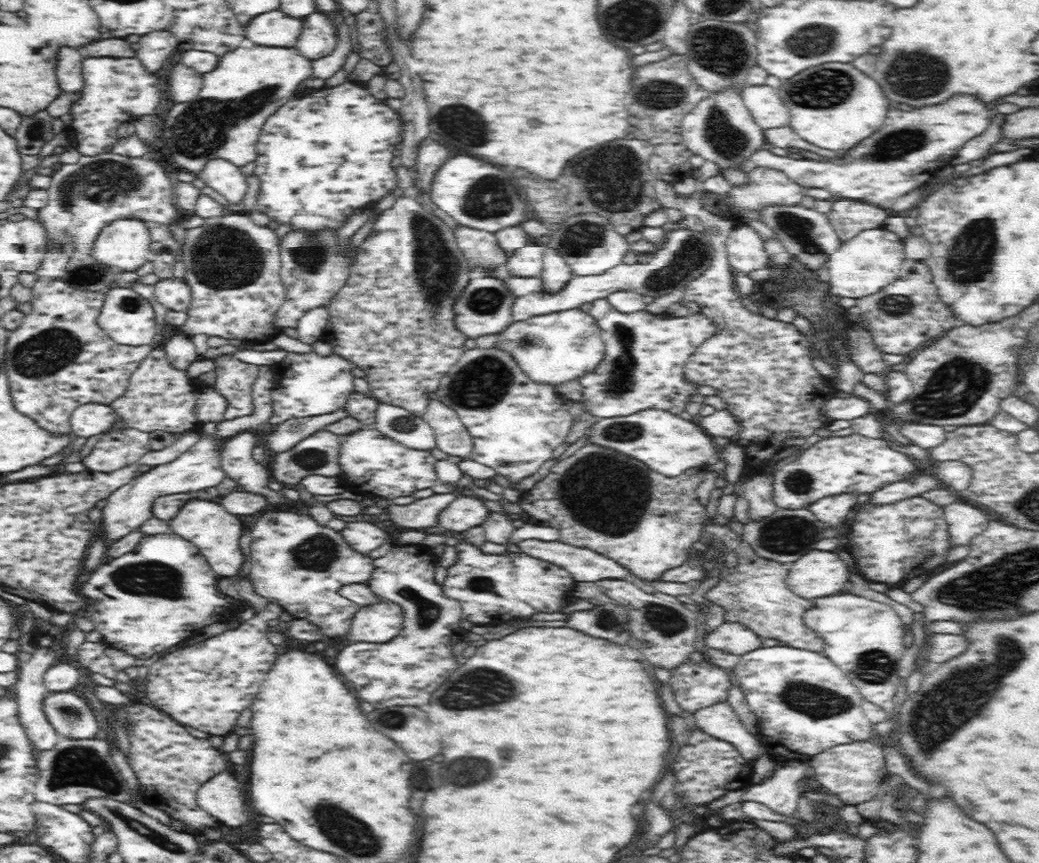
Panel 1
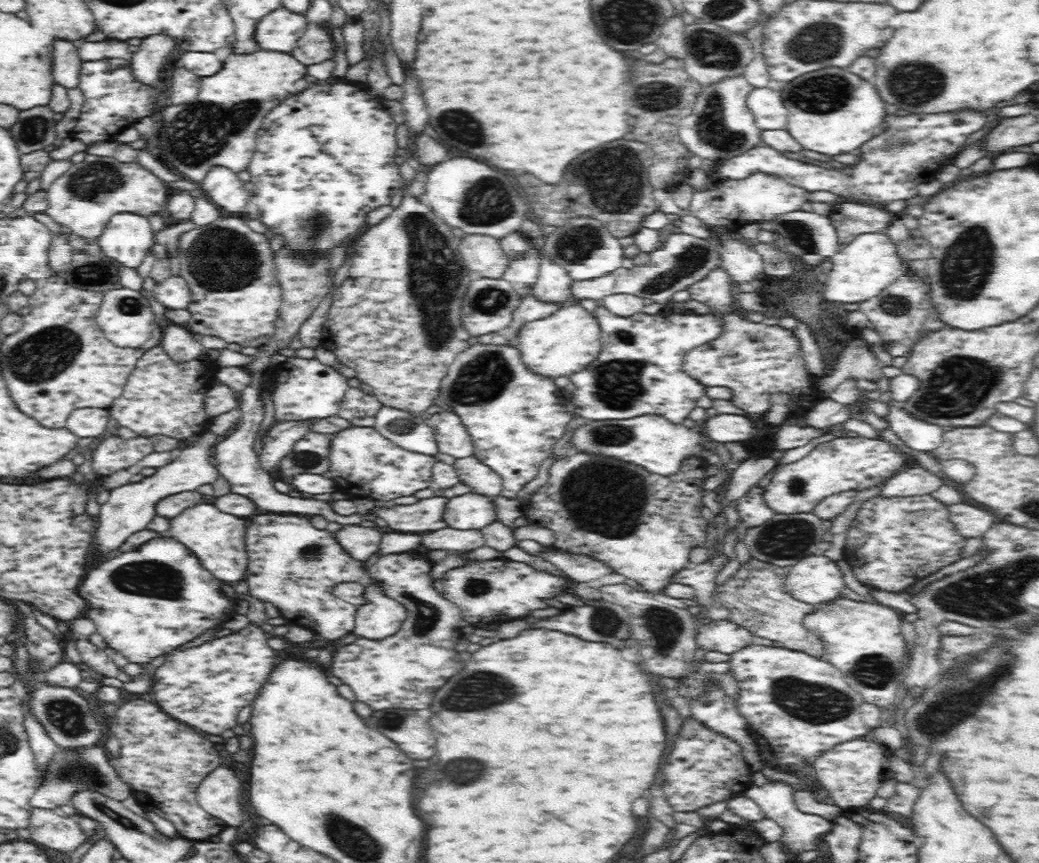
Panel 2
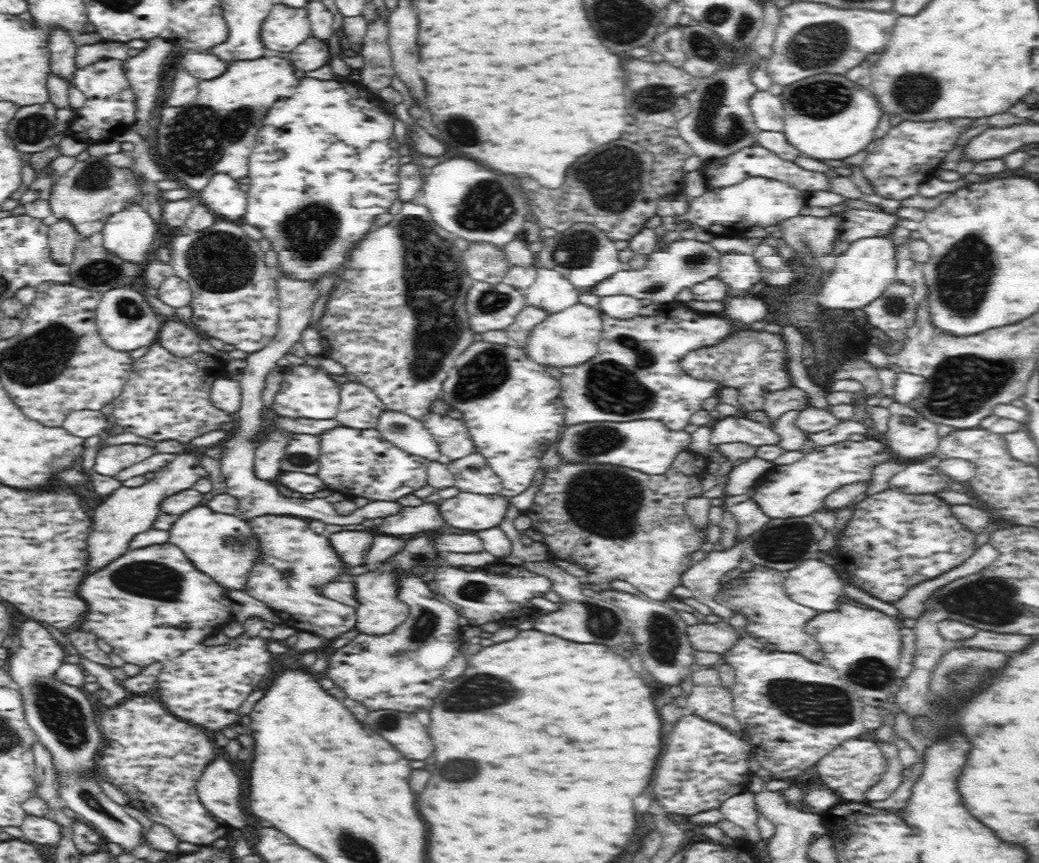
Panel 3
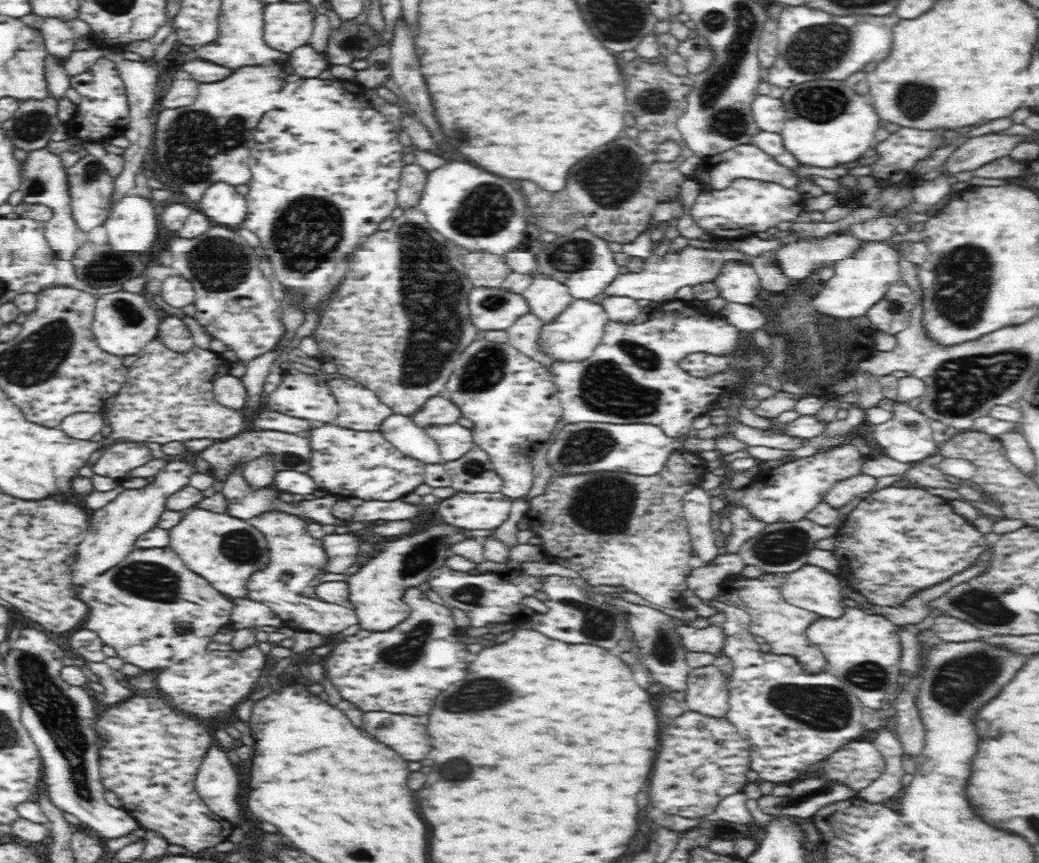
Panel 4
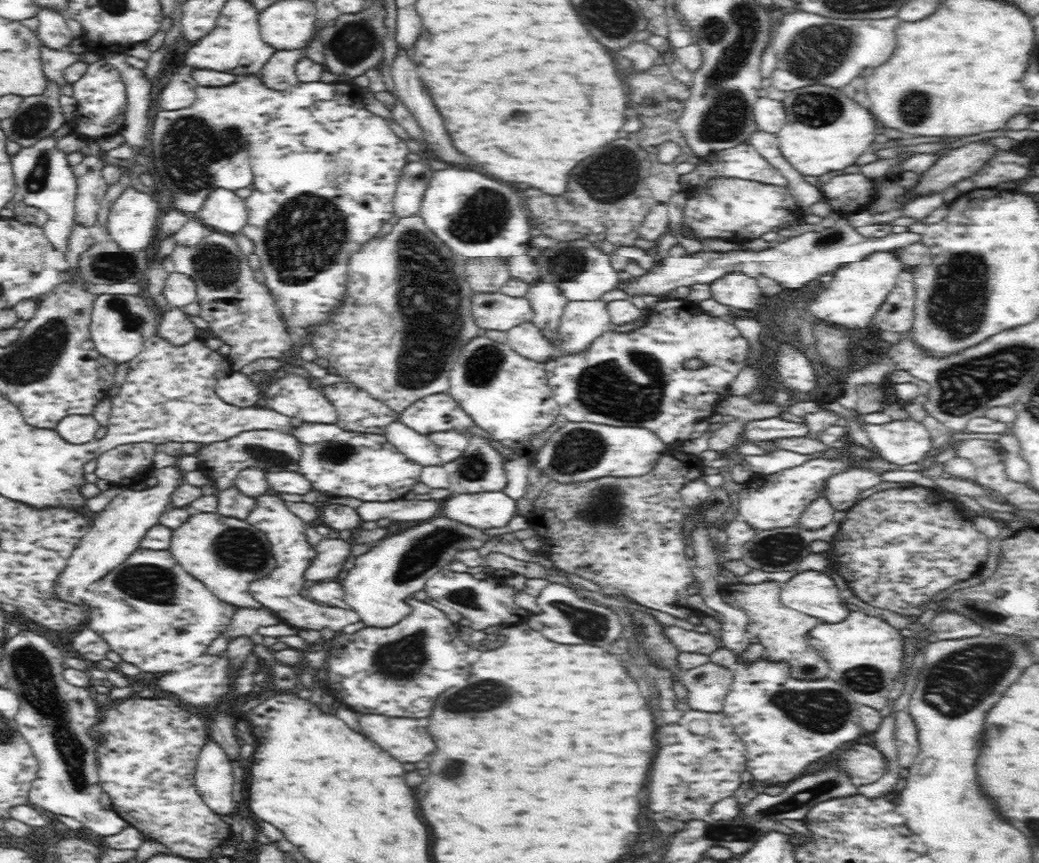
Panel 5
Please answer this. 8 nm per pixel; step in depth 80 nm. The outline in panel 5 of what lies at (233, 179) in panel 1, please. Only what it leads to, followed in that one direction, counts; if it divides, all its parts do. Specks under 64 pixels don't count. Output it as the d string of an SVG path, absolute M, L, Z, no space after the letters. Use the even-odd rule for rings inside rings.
M218 188L208 196L202 210L193 217L213 231L232 236L246 227L248 213L245 199L225 188Z

